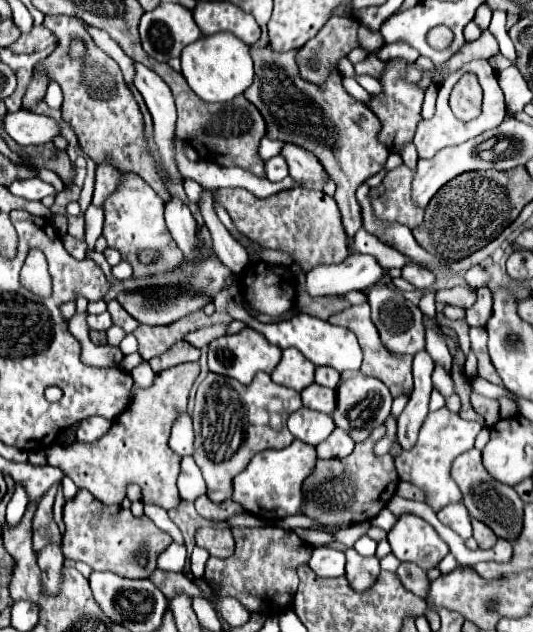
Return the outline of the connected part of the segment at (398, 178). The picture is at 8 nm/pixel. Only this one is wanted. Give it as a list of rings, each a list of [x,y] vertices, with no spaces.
[[[406,165],[389,171],[378,187],[370,190],[370,201],[376,217],[386,221],[396,221],[408,227],[418,227],[424,217],[424,209],[416,207],[410,199],[414,171]]]

